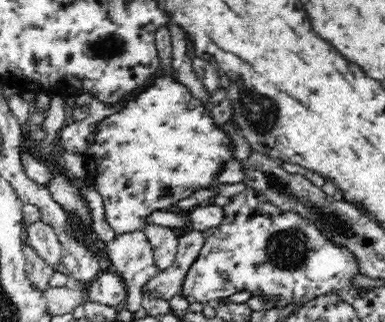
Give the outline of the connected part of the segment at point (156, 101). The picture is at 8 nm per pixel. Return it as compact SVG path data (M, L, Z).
M162 75L157 77L149 87L145 87L139 95L135 92L129 95L127 99L119 105L119 111L101 119L95 128L92 129L93 143L87 145L83 153L83 157L86 163L87 177L93 181L94 188L98 191L99 195L103 198L104 209L106 215L106 221L116 233L121 231L141 230L147 225L147 216L152 211L167 210L173 205L185 199L200 189L205 189L214 184L216 173L221 169L221 165L225 160L233 158L233 143L231 138L223 130L223 127L219 127L215 124L213 117L211 117L210 109L204 106L204 102L199 98L196 98L183 84L175 80L171 76Z

